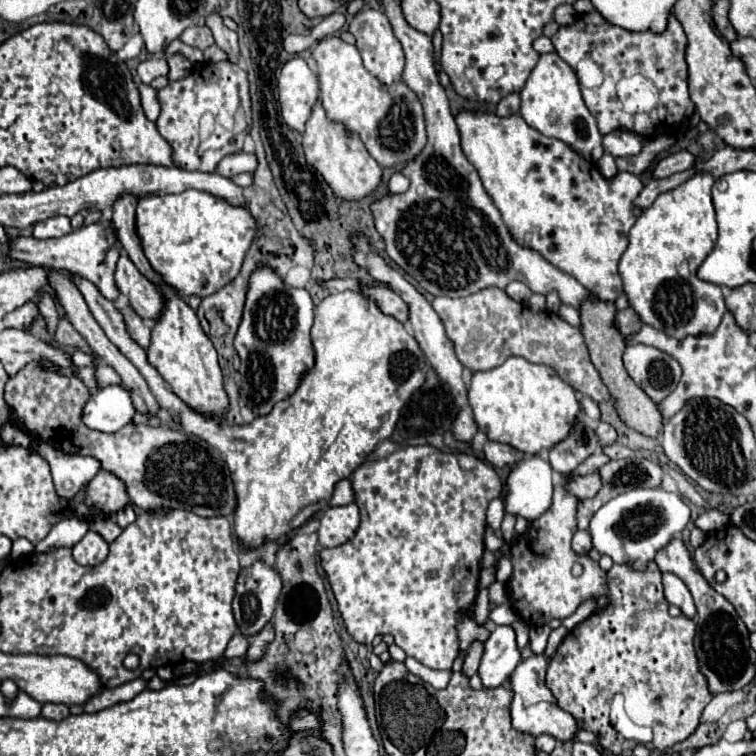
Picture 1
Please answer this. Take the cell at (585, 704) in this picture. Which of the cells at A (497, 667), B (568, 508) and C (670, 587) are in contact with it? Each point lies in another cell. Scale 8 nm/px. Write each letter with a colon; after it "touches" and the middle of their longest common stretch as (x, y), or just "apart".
A: apart
B: touches (605, 582)
C: touches (663, 591)

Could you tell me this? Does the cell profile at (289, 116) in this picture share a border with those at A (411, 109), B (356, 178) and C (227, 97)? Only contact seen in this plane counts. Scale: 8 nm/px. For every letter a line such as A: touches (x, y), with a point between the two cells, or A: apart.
A: touches (319, 89)
B: touches (309, 117)
C: apart

